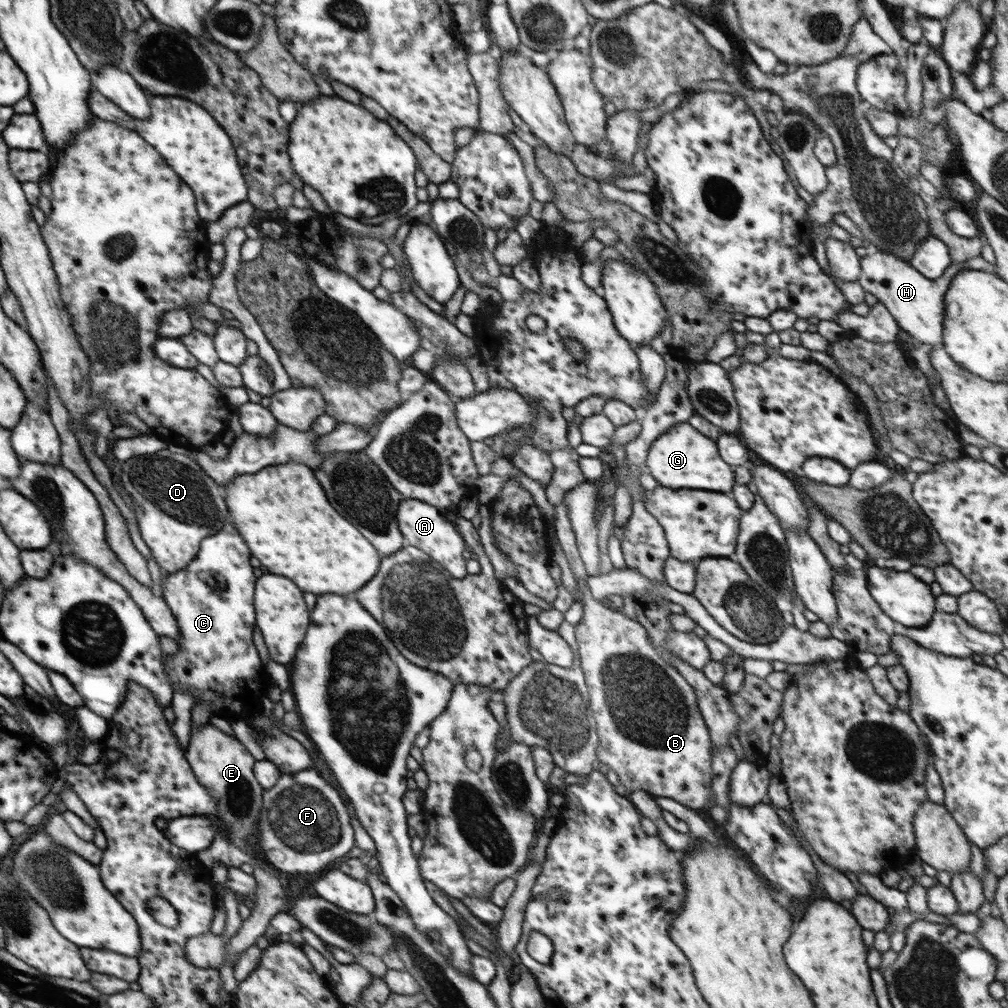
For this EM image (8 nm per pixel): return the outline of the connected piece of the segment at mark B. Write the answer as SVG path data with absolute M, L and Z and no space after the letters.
M576 578L580 590L582 590L583 605L583 619L575 626L575 637L578 644L578 652L580 653L580 664L584 673L585 684L587 691L589 692L589 708L590 713L593 714L596 720L596 732L598 734L599 743L597 744L597 766L602 769L614 770L618 774L620 782L627 788L627 792L636 792L642 790L648 792L654 798L658 796L664 796L664 798L672 798L682 806L688 806L695 811L702 809L708 805L708 801L711 801L712 790L711 784L713 779L712 770L712 750L713 742L710 738L710 731L706 726L704 717L700 712L697 696L692 689L692 686L688 684L687 680L677 671L677 669L664 661L662 657L656 653L656 650L652 647L650 640L648 640L649 634L647 633L647 624L641 624L639 621L632 620L624 613L608 609L596 601L591 593L591 590L586 584L583 584L583 580Z

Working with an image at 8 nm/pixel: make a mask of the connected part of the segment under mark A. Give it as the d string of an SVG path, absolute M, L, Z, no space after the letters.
M406 499L399 506L397 523L406 543L422 550L430 558L439 562L454 578L464 578L467 575L466 559L462 557L465 541L456 525L446 519L446 514L427 502Z

